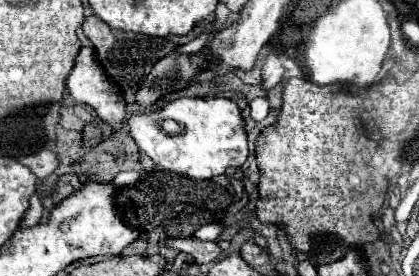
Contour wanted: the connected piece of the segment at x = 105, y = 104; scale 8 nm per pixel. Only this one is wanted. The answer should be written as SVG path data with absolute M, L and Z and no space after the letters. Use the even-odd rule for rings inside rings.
M82 47L78 57L76 57L76 65L72 69L72 73L66 79L66 93L70 97L74 97L76 103L86 103L90 105L96 115L114 129L114 133L120 133L124 129L124 121L126 121L126 99L122 95L122 91L106 77L102 65L98 63L94 49L92 47Z

